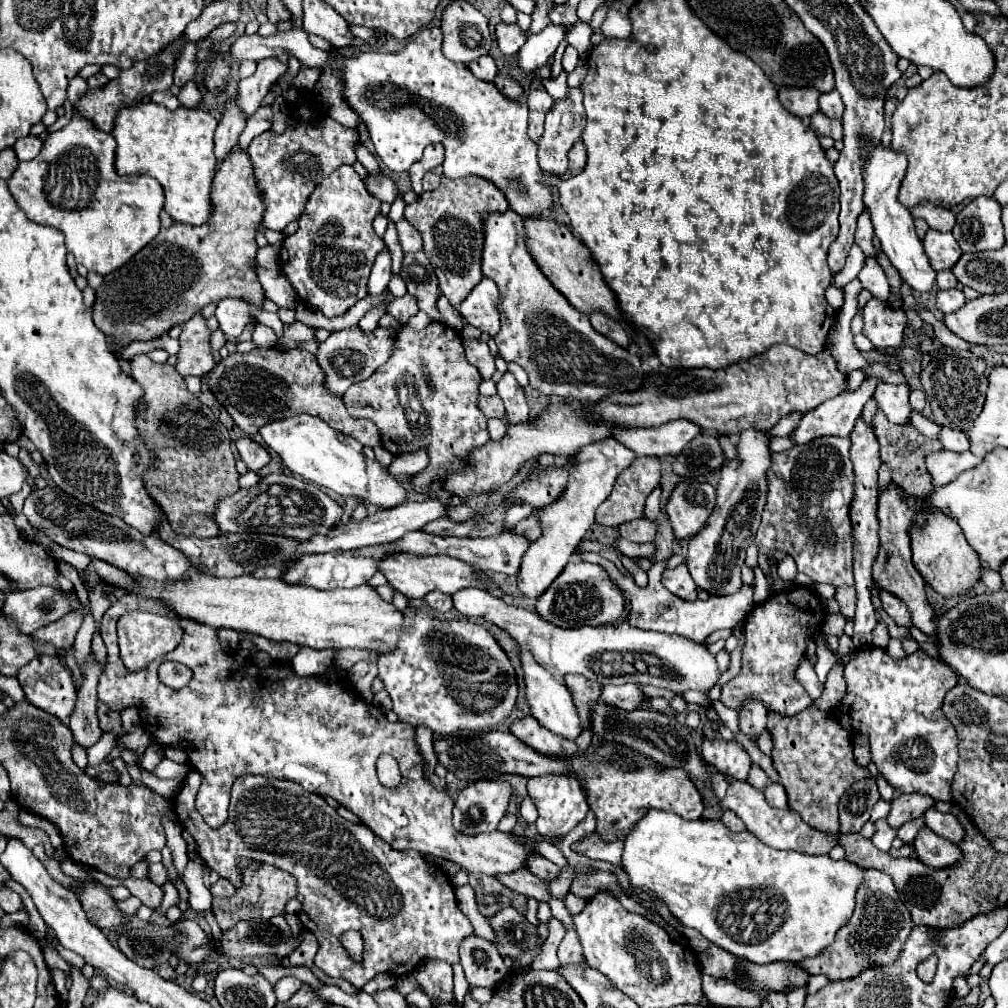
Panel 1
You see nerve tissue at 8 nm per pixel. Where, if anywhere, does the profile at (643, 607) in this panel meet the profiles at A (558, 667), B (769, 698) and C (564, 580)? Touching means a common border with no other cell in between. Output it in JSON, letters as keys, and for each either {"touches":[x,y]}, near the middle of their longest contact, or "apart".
{"A":{"touches":[663,632]},"B":{"touches":[747,612]},"C":{"touches":[607,573]}}

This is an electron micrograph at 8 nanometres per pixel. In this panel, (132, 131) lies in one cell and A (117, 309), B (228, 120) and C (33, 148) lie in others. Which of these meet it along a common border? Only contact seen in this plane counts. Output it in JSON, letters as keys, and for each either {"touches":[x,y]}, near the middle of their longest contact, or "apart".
{"A":{"touches":[209,199]},"B":{"touches":[213,144]},"C":"apart"}

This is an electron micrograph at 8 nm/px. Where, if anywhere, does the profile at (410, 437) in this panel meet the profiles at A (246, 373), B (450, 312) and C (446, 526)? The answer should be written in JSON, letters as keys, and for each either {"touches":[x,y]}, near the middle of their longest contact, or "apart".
{"A":{"touches":[362,418]},"B":{"touches":[450,328]},"C":"apart"}

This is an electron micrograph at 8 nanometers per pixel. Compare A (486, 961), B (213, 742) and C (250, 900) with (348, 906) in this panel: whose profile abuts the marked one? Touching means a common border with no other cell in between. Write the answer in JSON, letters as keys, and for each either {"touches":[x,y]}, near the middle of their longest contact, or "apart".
{"A":{"touches":[460,945]},"B":{"touches":[231,792]},"C":{"touches":[270,864]}}

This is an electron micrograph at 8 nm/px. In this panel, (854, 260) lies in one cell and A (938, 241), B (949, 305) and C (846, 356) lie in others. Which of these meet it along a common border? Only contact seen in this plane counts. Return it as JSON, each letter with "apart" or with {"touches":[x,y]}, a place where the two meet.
{"A":"apart","B":"apart","C":{"touches":[849,282]}}

